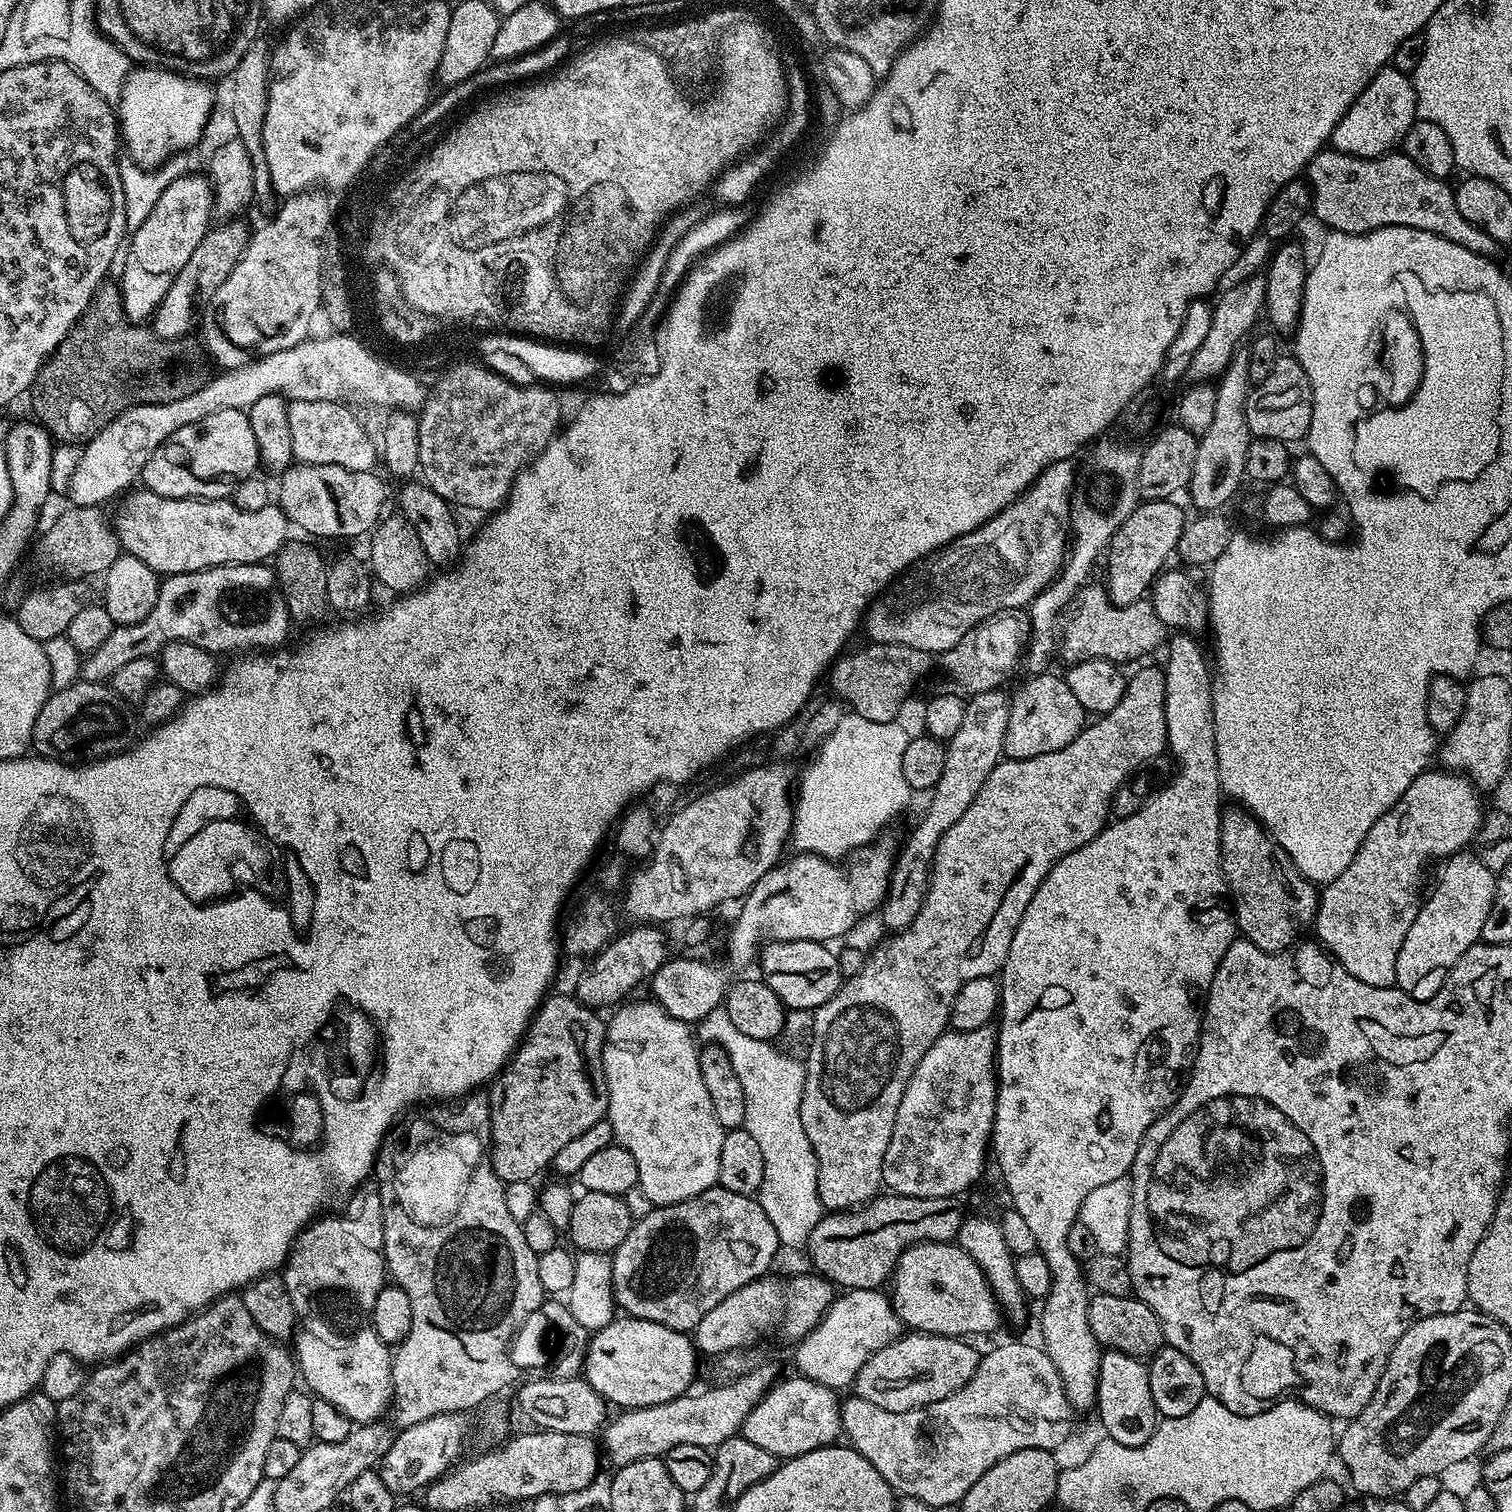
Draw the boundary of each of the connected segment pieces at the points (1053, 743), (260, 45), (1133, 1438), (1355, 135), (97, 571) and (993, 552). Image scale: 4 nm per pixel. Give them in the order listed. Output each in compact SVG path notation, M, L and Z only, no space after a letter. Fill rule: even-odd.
M1045 670L1033 675L1011 697L1010 722L1006 726L1006 742L1004 750L1007 759L1038 758L1038 754L1050 754L1054 750L1062 750L1078 738L1078 734L1086 727L1086 713L1082 702L1070 691L1070 686L1063 675L1051 676Z
M258 38L242 54L242 62L234 71L229 72L218 84L218 96L228 103L232 111L232 124L236 127L235 139L246 146L246 154L250 154L250 162L254 171L255 201L260 204L260 210L271 217L277 207L278 198L273 190L273 179L270 176L269 166L264 153L264 127L266 126L266 106L268 105L268 77L270 75L270 44L264 38ZM220 87L220 88L219 88Z
M1111 1350L1101 1355L1095 1411L1100 1412L1100 1424L1107 1439L1122 1442L1122 1446L1142 1446L1150 1442L1150 1434L1154 1434L1158 1423L1158 1413L1154 1394L1150 1394L1148 1366L1141 1357Z
M1386 66L1378 74L1374 74L1366 90L1362 90L1350 110L1342 114L1338 126L1334 126L1330 144L1335 151L1358 158L1384 156L1403 141L1406 130L1410 130L1417 119L1416 91L1411 75L1400 73L1393 66Z
M77 508L68 509L52 524L52 529L35 545L36 556L44 568L57 572L60 578L76 578L72 576L96 576L107 572L109 566L122 555L120 540L114 531L111 519L104 517L105 509Z
M1056 460L1036 479L1036 483L994 518L918 561L891 587L881 592L864 613L862 632L868 635L867 639L873 644L914 646L914 650L943 654L958 646L958 642L962 642L962 634L978 626L978 622L1008 608L1031 605L1035 596L1060 573L1069 551L1070 506L1077 475L1078 468L1072 460Z

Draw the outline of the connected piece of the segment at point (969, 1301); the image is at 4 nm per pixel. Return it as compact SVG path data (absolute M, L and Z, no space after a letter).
M926 1242L910 1246L898 1258L890 1281L891 1288L892 1309L901 1325L908 1330L929 1332L935 1336L973 1338L972 1336L984 1336L987 1332L994 1331L1002 1321L1000 1303L993 1296L978 1262L974 1262L974 1258L970 1258L970 1254L966 1254L966 1250L962 1250L955 1242Z

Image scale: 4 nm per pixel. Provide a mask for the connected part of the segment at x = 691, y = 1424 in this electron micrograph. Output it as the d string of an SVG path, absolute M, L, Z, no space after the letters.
M760 1364L749 1367L743 1376L721 1383L720 1388L708 1388L705 1392L693 1391L674 1398L670 1402L662 1402L658 1406L646 1406L645 1408L629 1408L621 1411L620 1416L613 1415L602 1429L602 1452L612 1466L621 1468L630 1462L638 1462L642 1458L662 1458L674 1446L702 1446L709 1450L714 1450L726 1438L737 1435L743 1429L746 1422L746 1414L758 1406L758 1402L771 1390L773 1384L777 1383L776 1368L772 1364Z

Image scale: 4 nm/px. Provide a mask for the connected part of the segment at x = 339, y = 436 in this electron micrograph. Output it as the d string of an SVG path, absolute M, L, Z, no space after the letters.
M293 400L288 404L290 438L294 446L293 461L318 466L342 466L346 470L371 472L378 464L378 444L364 424L351 412L347 403L302 402Z

